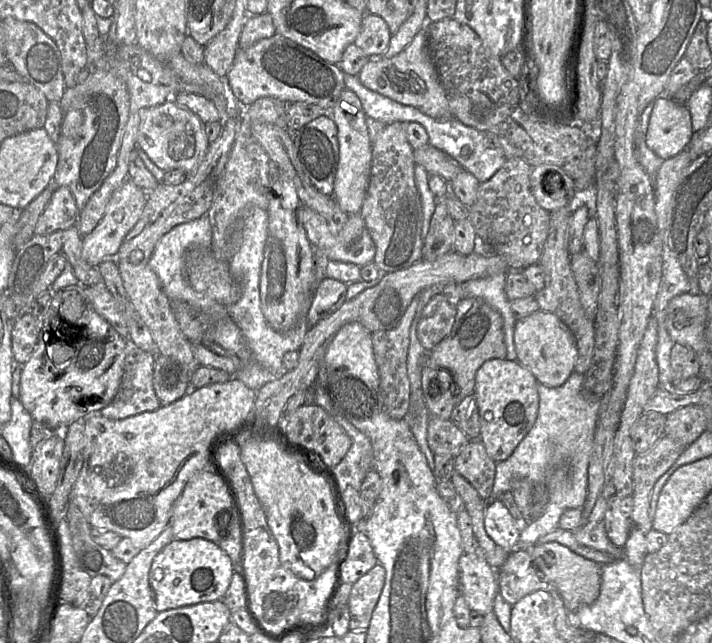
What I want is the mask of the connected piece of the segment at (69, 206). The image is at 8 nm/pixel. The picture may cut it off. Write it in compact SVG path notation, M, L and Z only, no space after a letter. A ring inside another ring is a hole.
M58 186L40 215L34 233L45 235L68 229L76 224L79 210L74 196L67 186Z

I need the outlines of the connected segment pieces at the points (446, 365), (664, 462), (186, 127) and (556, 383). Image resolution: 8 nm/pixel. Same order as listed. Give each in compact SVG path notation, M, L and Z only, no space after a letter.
M462 298L455 306L456 314L450 333L429 351L428 366L451 372L458 387L456 405L474 393L475 376L488 360L505 359L503 320L488 303L478 298Z
M663 436L649 450L636 454L633 461L632 523L645 534L652 529L649 518L650 496L655 483L685 449L674 439Z
M166 101L141 110L137 146L163 171L180 169L189 174L198 167L209 144L199 118L174 101Z
M539 309L525 318L517 319L513 339L516 361L527 368L538 383L556 388L563 385L574 372L576 342L570 329L555 314Z

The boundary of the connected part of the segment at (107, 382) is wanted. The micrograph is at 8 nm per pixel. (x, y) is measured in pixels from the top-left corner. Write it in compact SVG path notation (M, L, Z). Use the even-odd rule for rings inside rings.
M62 291L59 293L52 292L50 308L47 311L47 314L44 315L44 319L41 323L41 331L38 334L37 343L34 347L32 355L30 359L23 364L22 366L22 373L20 379L20 394L19 400L27 410L27 412L31 415L34 421L38 421L43 423L44 425L48 426L51 429L64 429L67 426L77 420L84 420L91 414L99 414L100 411L105 408L108 404L116 396L118 389L120 387L122 374L123 374L123 365L124 365L124 358L125 358L125 349L126 349L126 339L122 337L104 318L102 318L99 314L97 314L91 305L86 305L81 317L75 322L68 322L63 320L59 316L59 309L62 302L63 295Z

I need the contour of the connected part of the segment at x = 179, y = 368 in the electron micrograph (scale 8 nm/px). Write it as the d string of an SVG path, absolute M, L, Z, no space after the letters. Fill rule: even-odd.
M154 355L153 388L161 406L169 405L183 397L190 389L192 371L188 371L176 360Z

